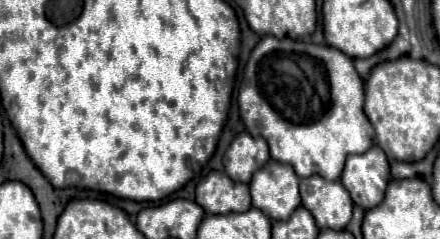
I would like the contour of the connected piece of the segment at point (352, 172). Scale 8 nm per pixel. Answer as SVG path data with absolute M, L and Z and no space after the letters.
M371 146L363 154L351 154L341 174L341 182L353 202L365 210L375 208L383 200L389 178L389 162L379 146Z

